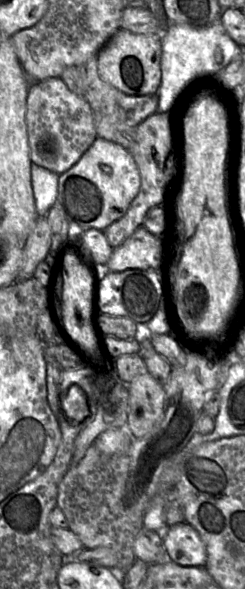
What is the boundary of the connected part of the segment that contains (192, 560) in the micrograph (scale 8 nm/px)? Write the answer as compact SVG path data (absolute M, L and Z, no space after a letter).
M186 523L167 527L163 534L166 557L183 567L205 567L206 547L195 528Z

